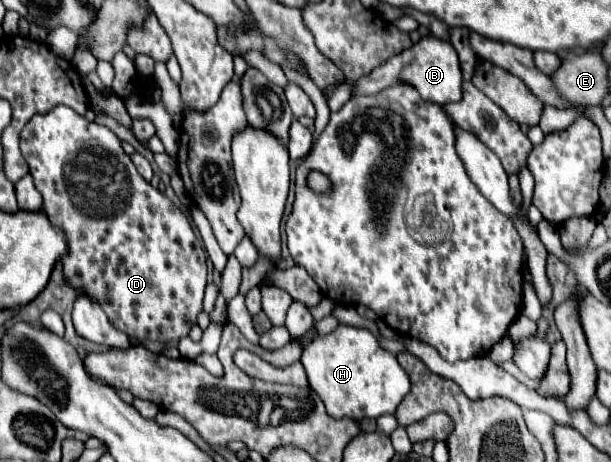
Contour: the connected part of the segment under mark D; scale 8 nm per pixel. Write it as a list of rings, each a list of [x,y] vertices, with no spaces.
[[[58,105],[48,113],[34,115],[26,123],[20,149],[36,189],[44,197],[42,211],[66,235],[68,253],[62,255],[64,281],[74,291],[100,303],[110,323],[136,343],[170,343],[186,337],[204,309],[204,289],[208,283],[206,253],[188,217],[136,171],[120,139],[106,125],[88,121],[70,107]]]

